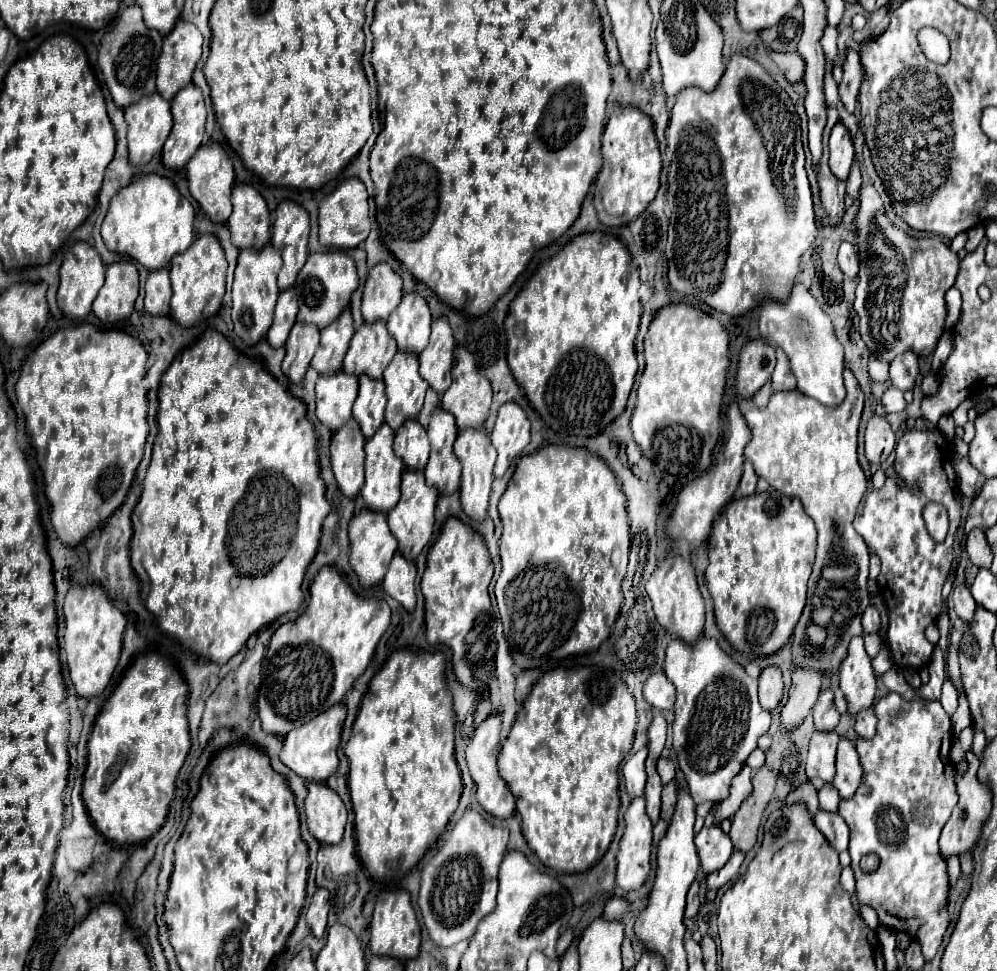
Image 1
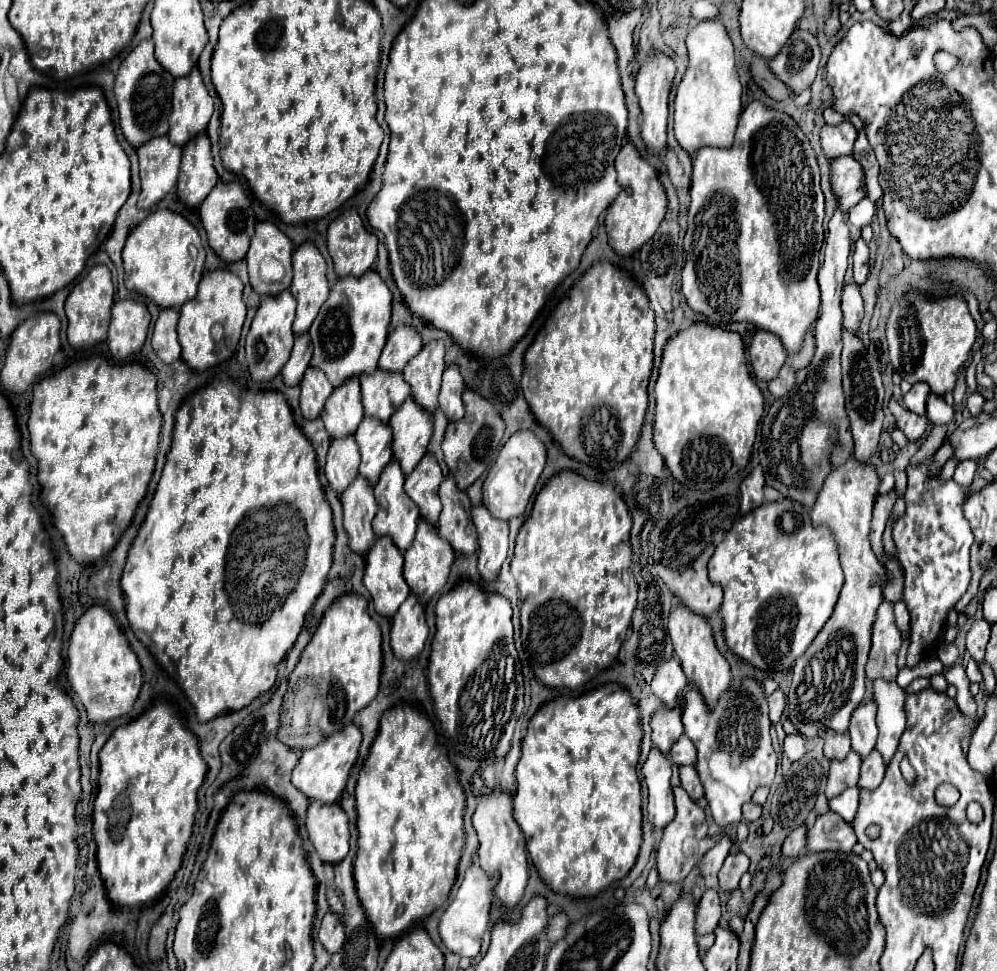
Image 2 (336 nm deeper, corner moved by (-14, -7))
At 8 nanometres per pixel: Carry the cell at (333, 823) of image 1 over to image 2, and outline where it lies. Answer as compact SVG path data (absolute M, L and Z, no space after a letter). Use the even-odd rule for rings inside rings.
M318 800L310 802L306 816L306 830L312 846L326 864L338 864L348 854L348 816L340 804L324 804Z

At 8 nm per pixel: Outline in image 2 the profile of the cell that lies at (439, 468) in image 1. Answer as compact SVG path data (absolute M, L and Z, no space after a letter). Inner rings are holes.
M448 476L442 486L440 486L440 498L442 498L442 514L440 514L440 520L438 520L438 534L454 548L454 552L458 554L464 554L464 556L470 556L478 550L478 534L476 534L476 526L470 518L470 498L466 492L458 490L456 482L452 480L452 476Z

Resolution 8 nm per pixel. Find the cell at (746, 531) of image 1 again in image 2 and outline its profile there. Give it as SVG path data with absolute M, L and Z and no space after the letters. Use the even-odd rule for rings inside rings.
M788 498L766 502L758 506L758 510L752 510L734 522L710 558L708 578L710 582L720 584L724 592L720 614L728 648L742 660L766 672L790 670L794 666L796 658L806 652L810 642L832 616L834 604L844 584L844 574L838 562L838 550L832 532L824 526L814 528L808 510Z

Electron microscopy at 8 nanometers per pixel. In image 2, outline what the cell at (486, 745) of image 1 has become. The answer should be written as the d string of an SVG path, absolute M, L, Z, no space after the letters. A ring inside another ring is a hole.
M494 792L478 802L478 808L474 812L474 828L480 840L478 856L480 866L486 870L486 874L498 874L494 896L498 904L506 910L514 910L516 904L524 896L524 888L528 882L528 858L526 858L526 842L520 826L512 818L512 796L508 792Z

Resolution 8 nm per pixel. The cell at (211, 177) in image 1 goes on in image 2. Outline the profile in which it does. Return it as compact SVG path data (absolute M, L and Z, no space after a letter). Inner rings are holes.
M218 182L216 188L208 194L208 198L200 206L200 220L208 236L210 248L216 252L218 258L224 262L238 262L244 260L250 238L254 236L256 216L250 206L250 200L246 198L242 186L238 182Z

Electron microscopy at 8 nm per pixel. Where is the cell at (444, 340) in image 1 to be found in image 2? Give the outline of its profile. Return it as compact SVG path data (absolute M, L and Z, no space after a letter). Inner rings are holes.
M448 366L442 374L442 388L440 388L440 410L448 420L460 420L464 416L462 404L464 382L458 374L458 366Z

